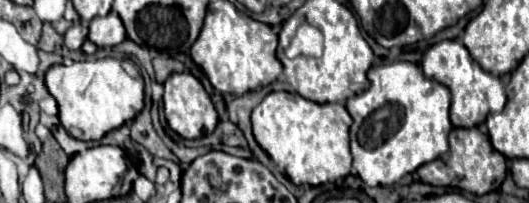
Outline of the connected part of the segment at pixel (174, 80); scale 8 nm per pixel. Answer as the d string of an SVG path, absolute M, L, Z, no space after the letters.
M179 72L179 74L171 74L165 80L165 92L163 92L163 108L165 108L165 116L169 126L187 140L195 140L195 138L203 138L207 134L211 134L217 126L217 110L207 94L207 90L203 88L203 84L189 72Z

